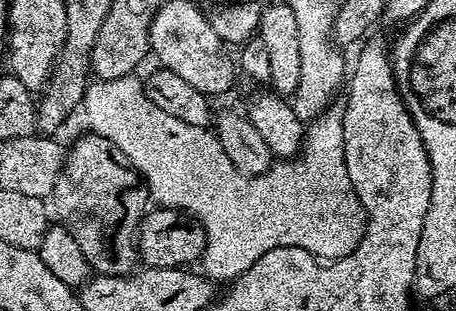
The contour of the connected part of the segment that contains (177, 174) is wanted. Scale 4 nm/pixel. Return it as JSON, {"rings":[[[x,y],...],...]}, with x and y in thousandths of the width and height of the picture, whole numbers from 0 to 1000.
{"rings":[[[289,238],[197,264],[178,318],[175,354],[186,357],[193,418],[243,453],[272,521],[309,566],[325,637],[333,650],[338,640],[344,666],[373,666],[441,720],[450,807],[441,817],[436,859],[456,894],[507,904],[577,814],[605,794],[673,801],[673,814],[706,839],[748,833],[783,797],[805,727],[805,666],[761,569],[746,341],[717,347],[680,408],[675,399],[667,412],[649,505],[601,521],[568,563],[535,563],[511,540],[507,505],[489,492],[489,466],[480,466],[465,418],[410,402],[410,389],[393,389],[393,376],[357,363],[357,350],[346,350],[320,312],[311,257],[300,251]]]}

